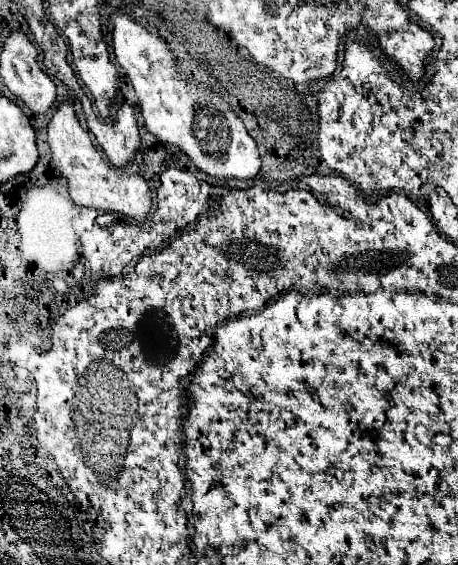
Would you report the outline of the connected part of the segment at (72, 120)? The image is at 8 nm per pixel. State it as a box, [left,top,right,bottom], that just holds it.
[48,102,152,220]

